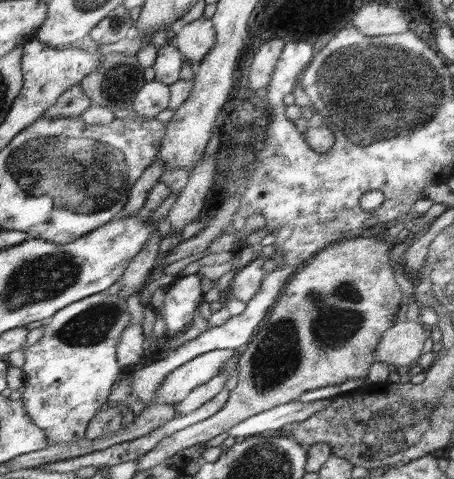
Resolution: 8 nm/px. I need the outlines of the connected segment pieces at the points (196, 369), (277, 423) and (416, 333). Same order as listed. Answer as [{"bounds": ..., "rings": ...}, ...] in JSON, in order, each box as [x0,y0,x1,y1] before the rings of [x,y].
[{"bounds":[152,349,239,406],"rings":[[[232,349],[206,352],[188,361],[184,366],[176,368],[164,379],[164,384],[156,391],[152,404],[171,403],[176,406],[182,403],[196,387],[217,377],[228,363],[236,359],[239,352]]]},{"bounds":[228,398,333,436],"rings":[[[333,398],[317,402],[302,403],[293,401],[289,404],[282,404],[280,407],[272,408],[267,412],[251,416],[242,423],[237,424],[228,431],[228,436],[258,436],[277,434],[277,432],[291,422],[306,420],[310,415],[327,408]]]},{"bounds":[376,317,431,372],"rings":[[[407,317],[395,327],[383,332],[382,342],[376,348],[376,361],[387,362],[390,372],[398,367],[413,366],[422,354],[424,342],[431,337],[430,329],[420,321]]]}]

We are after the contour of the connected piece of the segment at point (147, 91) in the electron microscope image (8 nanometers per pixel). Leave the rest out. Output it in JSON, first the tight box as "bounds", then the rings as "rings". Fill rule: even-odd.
{"bounds":[132,78,169,119],"rings":[[[154,78],[149,82],[145,81],[144,86],[137,92],[132,102],[132,109],[138,116],[152,119],[166,110],[169,102],[169,86]]]}

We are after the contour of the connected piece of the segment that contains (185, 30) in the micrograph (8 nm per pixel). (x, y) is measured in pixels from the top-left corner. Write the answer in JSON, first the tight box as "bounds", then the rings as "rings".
{"bounds":[171,16,216,62],"rings":[[[206,16],[185,24],[171,36],[171,41],[188,62],[200,62],[216,43],[214,22]]]}

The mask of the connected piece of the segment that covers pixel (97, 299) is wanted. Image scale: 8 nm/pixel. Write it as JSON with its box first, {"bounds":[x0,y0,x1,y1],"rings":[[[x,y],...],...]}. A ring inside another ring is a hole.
{"bounds":[20,291,132,445],"rings":[[[109,291],[98,292],[56,312],[45,321],[44,334],[38,343],[23,351],[25,363],[22,372],[25,379],[20,400],[32,420],[47,433],[48,445],[74,442],[85,437],[88,423],[104,407],[112,386],[118,380],[116,376],[123,370],[118,359],[118,346],[124,330],[131,326],[131,322],[132,314],[127,300],[118,294],[110,294]]]}

